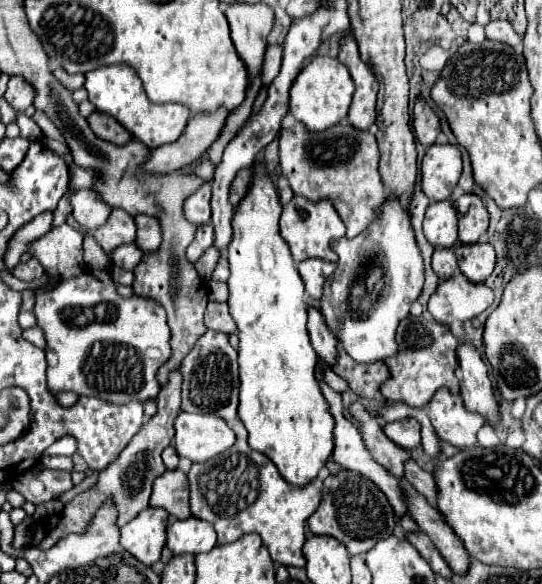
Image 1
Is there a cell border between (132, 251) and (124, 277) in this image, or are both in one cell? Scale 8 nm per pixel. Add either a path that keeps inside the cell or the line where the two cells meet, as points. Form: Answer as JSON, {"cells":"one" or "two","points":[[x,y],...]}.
{"cells":"two","points":[[112,265],[122,267],[123,269],[133,270]]}

